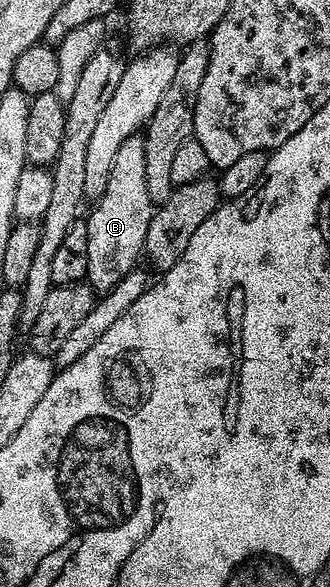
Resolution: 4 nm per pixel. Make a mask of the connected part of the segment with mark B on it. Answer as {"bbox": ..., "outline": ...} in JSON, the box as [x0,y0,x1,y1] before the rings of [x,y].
{"bbox":[85,135,156,294],"outline":[[[141,135],[128,138],[112,161],[108,186],[102,196],[93,201],[85,217],[88,230],[88,270],[86,280],[95,293],[105,294],[129,272],[139,267],[138,256],[146,251],[148,226],[156,211],[156,202],[148,194],[146,167],[144,167],[145,139]]]}

